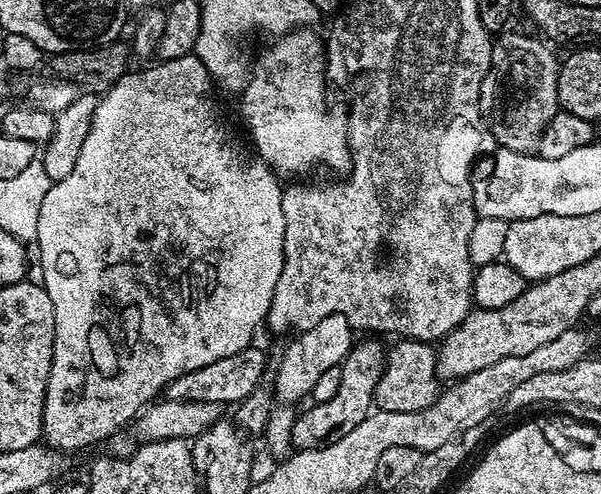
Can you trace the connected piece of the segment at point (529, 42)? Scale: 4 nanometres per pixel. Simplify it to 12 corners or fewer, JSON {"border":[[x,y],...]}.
{"border":[[542,39],[491,45],[479,109],[499,148],[531,154],[561,108]]}

